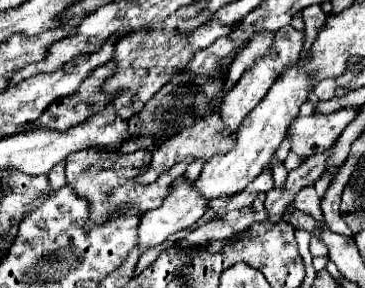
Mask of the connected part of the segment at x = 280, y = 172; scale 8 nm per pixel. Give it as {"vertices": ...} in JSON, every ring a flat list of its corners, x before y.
{"vertices":[[274,154,270,164,274,166,274,168,272,168,272,174,274,174,274,180,276,180,276,186,282,186,284,180,286,180,286,176,288,176,288,170,284,168,284,162,280,162]]}

